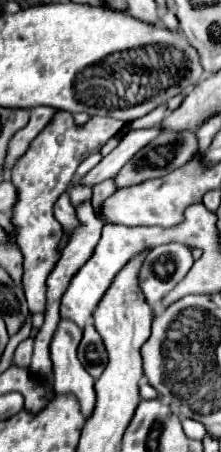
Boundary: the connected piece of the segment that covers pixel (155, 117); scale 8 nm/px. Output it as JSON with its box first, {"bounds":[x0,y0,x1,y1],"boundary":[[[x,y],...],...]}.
{"bounds":[128,106,166,130],"boundary":[[[160,106],[158,110],[154,110],[154,112],[146,114],[144,118],[138,118],[138,120],[130,122],[130,124],[128,124],[128,130],[138,130],[138,128],[154,128],[154,126],[158,126],[158,124],[162,122],[162,118],[164,118],[164,116],[166,116],[166,106]]]}

